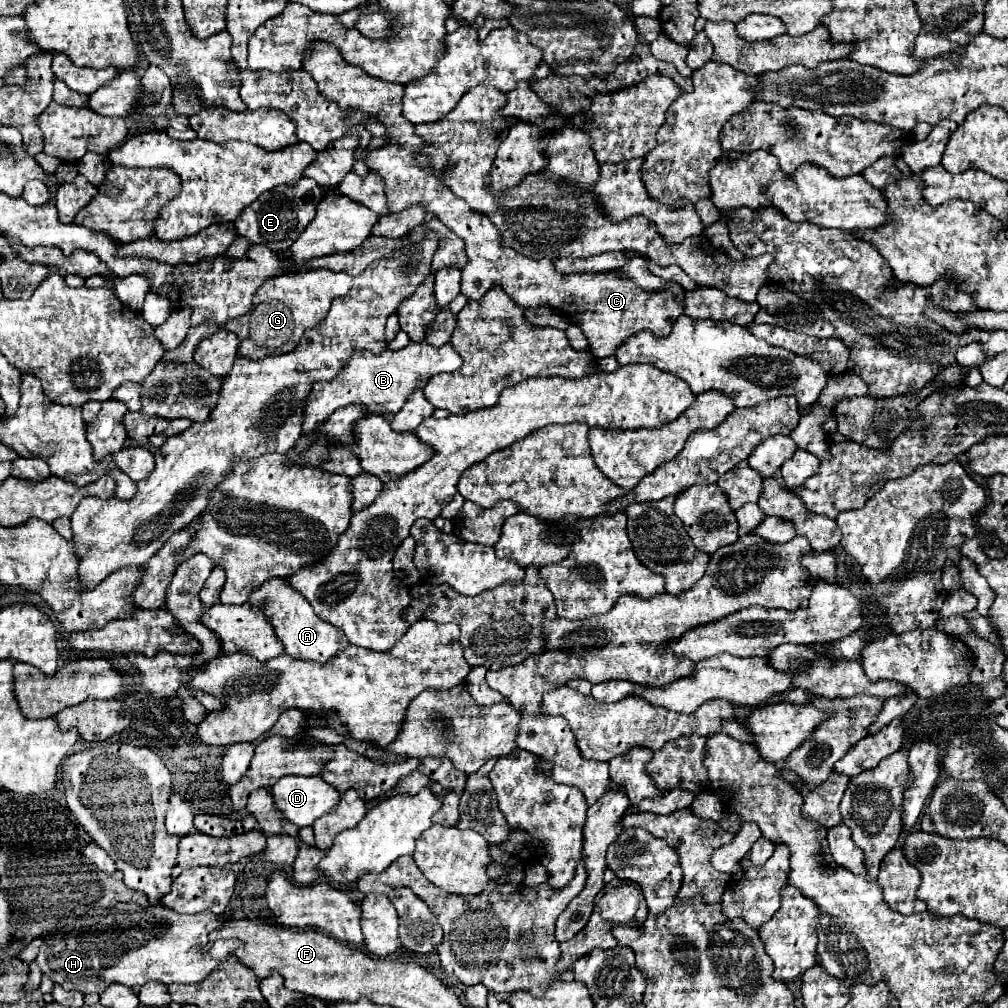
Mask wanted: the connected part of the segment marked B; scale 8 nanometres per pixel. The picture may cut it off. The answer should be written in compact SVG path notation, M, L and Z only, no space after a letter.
M409 342L409 346L405 346L403 350L383 350L379 356L373 356L371 352L353 352L333 380L313 384L305 400L303 432L311 432L315 424L323 424L323 420L327 420L337 408L343 408L347 404L361 404L377 414L395 414L405 404L413 388L423 388L429 376L435 376L439 372L455 372L461 364L463 360L455 352L455 348L451 348L451 344L433 348L425 342Z

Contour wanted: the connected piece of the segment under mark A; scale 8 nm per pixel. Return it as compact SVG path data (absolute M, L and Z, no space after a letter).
M271 578L267 580L259 590L255 590L249 598L251 604L265 608L267 616L271 618L271 624L277 632L277 638L285 644L285 652L299 660L313 660L319 664L327 664L331 658L335 658L339 652L343 652L349 646L349 640L343 636L343 630L323 622L311 608L311 604L293 590L283 578Z

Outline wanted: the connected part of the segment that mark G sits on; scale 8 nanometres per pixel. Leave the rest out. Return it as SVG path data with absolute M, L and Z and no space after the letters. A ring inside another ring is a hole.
M299 270L281 276L273 276L253 296L251 312L227 322L223 328L237 334L241 340L239 356L249 360L261 360L265 356L291 352L307 328L319 326L331 308L331 300L337 294L347 294L353 278L343 272L331 270Z

